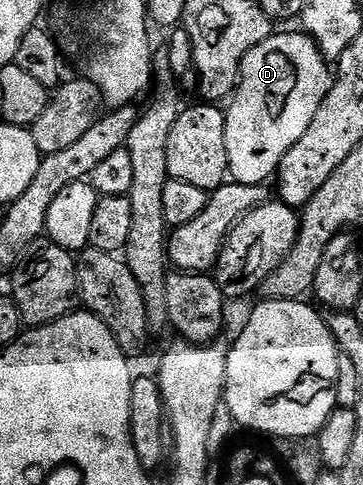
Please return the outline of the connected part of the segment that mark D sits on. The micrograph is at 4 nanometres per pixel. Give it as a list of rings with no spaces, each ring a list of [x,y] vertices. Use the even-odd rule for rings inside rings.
[[[297,31],[273,34],[267,41],[255,45],[255,49],[251,49],[241,63],[241,78],[225,111],[227,157],[232,182],[256,187],[272,180],[281,165],[281,159],[297,144],[299,137],[303,137],[315,113],[319,113],[319,105],[323,105],[327,97],[331,86],[330,64],[321,54],[317,42],[308,33]]]

